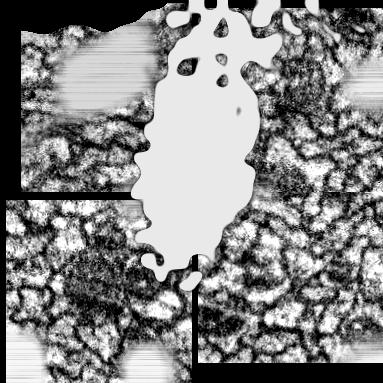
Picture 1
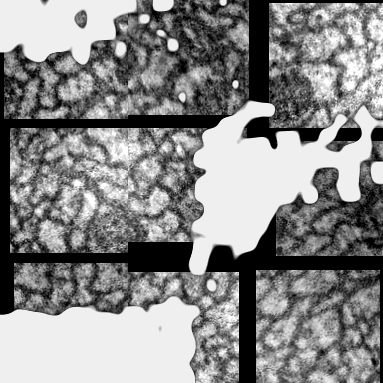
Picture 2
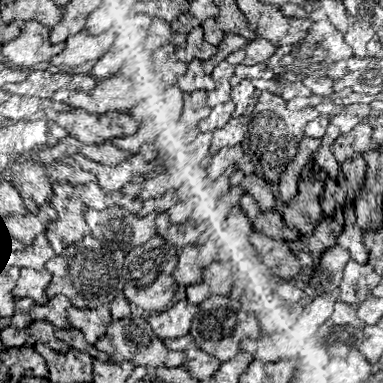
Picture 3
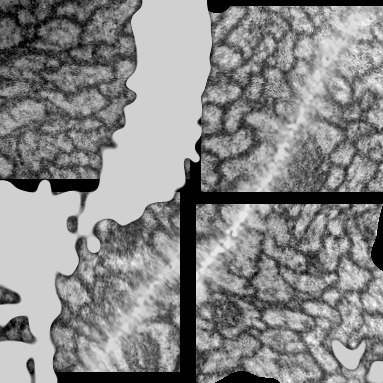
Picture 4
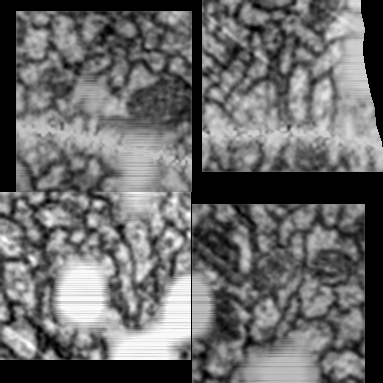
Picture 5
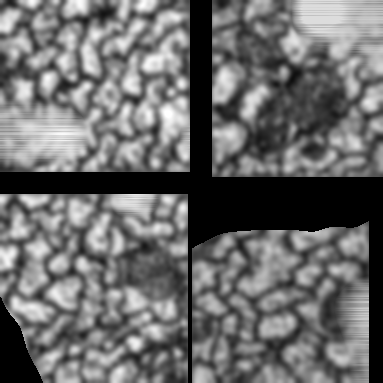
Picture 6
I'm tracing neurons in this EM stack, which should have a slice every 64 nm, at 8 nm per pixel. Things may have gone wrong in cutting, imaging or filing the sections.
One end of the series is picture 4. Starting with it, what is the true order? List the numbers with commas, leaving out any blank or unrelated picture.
4, 5, 2, 6, 1, 3

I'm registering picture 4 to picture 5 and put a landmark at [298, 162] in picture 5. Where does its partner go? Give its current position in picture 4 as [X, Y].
[218, 304]

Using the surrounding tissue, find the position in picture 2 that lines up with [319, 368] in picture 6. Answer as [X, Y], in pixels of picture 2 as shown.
[125, 133]

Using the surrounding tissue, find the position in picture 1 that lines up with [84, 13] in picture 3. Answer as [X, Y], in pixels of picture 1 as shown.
[76, 41]

